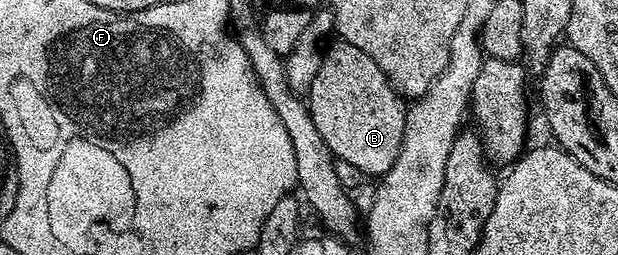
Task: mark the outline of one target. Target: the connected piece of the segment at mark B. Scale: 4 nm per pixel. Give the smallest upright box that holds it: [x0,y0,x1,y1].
[307,39,406,179]

